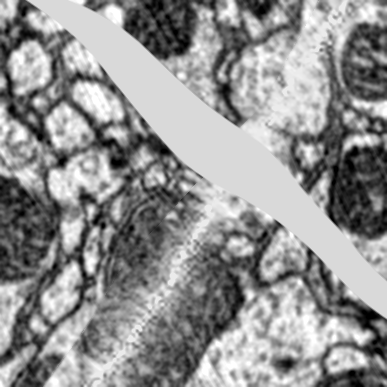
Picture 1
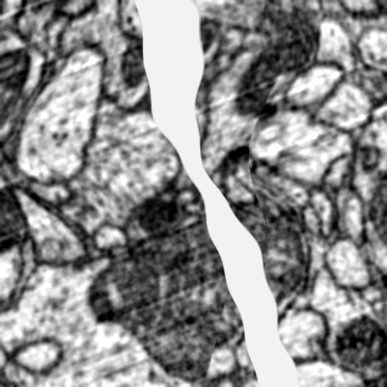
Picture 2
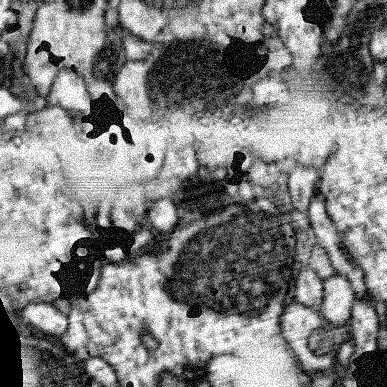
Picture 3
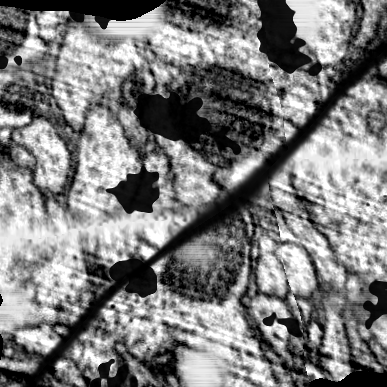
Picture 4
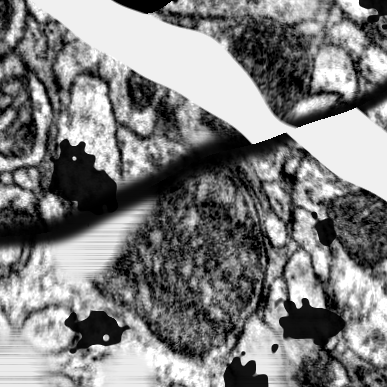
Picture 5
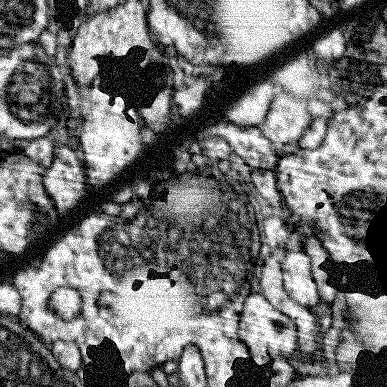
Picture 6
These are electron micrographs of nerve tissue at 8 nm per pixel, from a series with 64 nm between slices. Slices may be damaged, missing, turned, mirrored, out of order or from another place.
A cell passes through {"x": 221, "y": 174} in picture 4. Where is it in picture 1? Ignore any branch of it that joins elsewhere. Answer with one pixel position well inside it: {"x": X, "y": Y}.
{"x": 102, "y": 106}

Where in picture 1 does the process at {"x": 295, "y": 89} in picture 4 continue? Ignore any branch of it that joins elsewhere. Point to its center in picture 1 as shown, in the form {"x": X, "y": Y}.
{"x": 82, "y": 55}

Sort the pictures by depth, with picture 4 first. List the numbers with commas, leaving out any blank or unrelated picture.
4, 3, 6, 5, 2, 1

